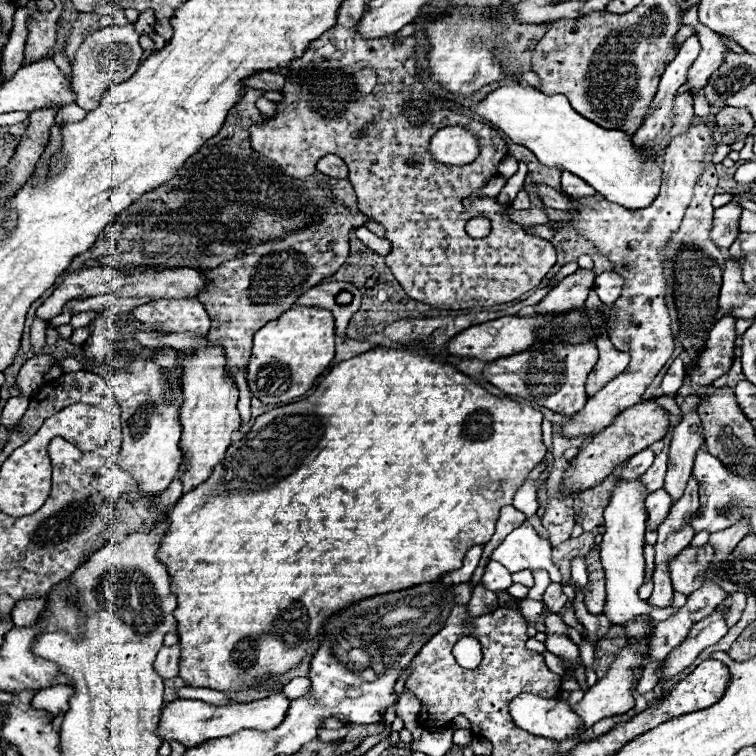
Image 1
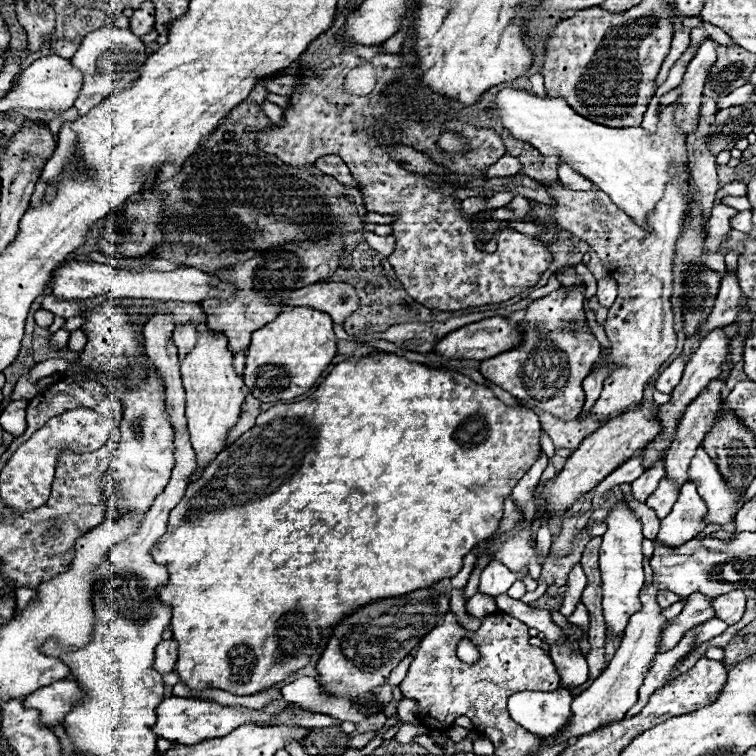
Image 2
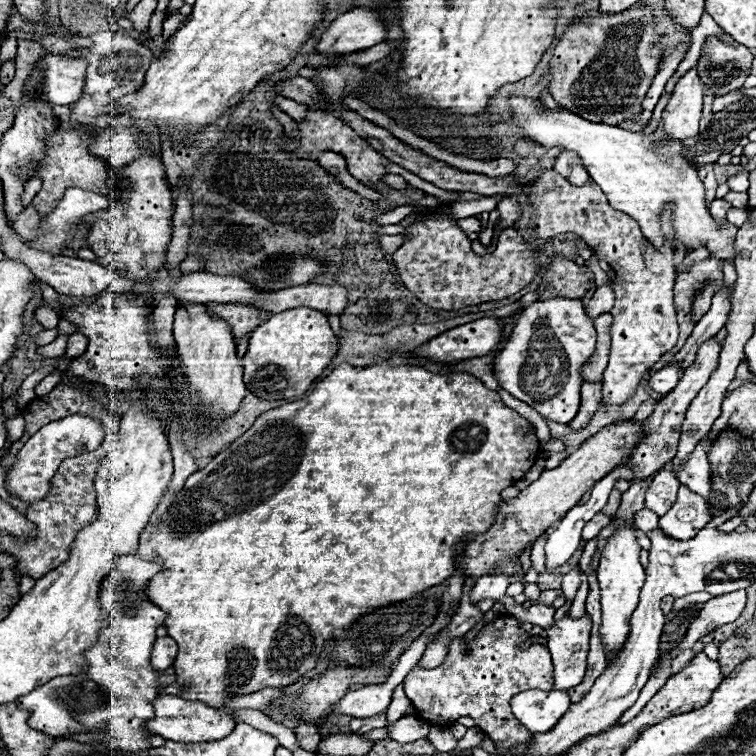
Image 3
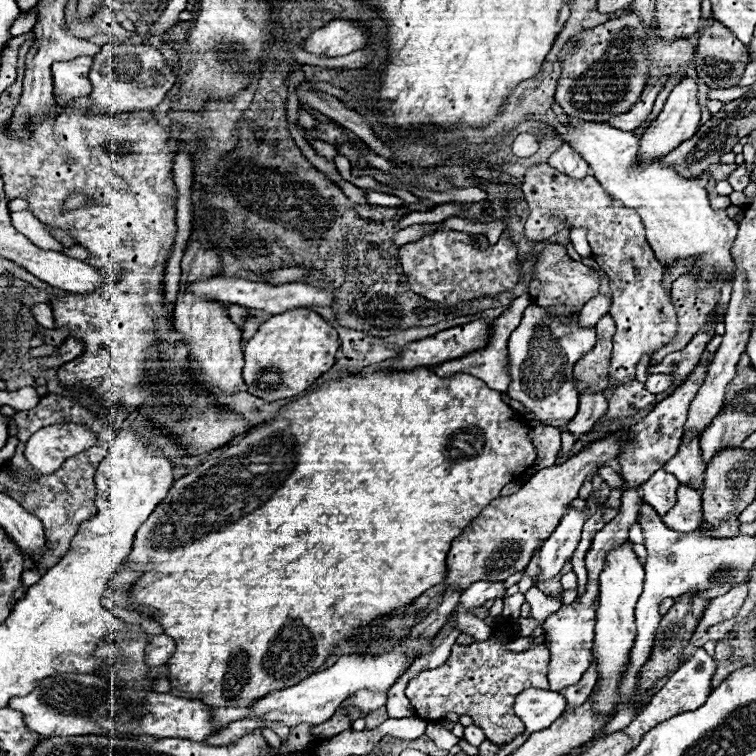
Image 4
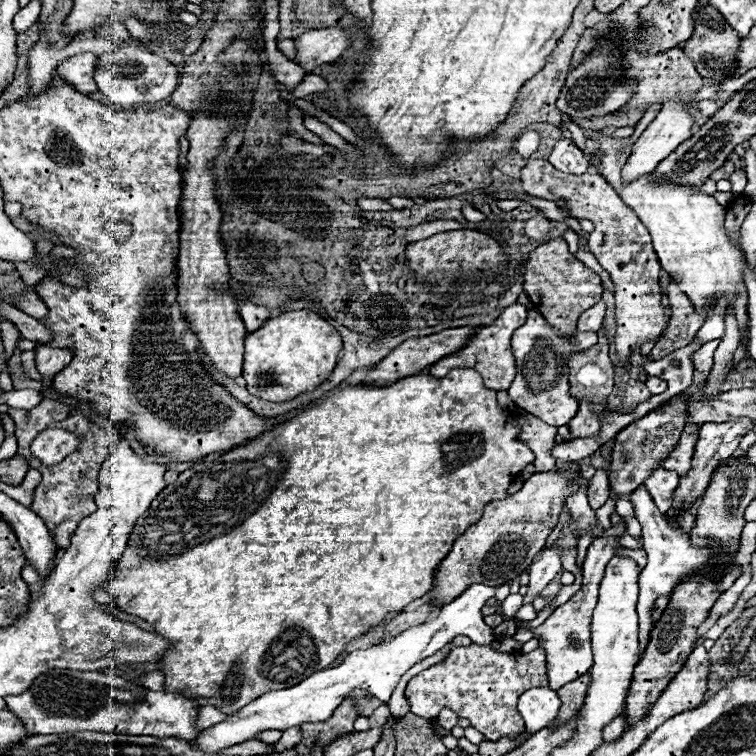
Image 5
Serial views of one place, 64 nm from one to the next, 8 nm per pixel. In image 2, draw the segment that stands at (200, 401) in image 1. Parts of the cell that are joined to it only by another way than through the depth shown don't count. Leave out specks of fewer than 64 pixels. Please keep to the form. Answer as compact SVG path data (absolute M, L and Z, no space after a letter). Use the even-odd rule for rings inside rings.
M206 324L200 326L176 326L172 342L178 348L178 358L182 366L182 382L186 390L186 420L190 432L190 444L196 452L196 470L188 478L194 482L206 466L224 450L228 432L236 426L240 418L240 406L244 402L244 382L236 376L232 368L232 354L228 352L226 336L208 330Z

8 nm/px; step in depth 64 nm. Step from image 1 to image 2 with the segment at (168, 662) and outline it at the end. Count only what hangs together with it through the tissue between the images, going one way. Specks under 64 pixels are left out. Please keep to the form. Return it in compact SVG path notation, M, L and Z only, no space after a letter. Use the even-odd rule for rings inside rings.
M162 640L162 642L158 644L158 648L156 648L154 668L156 668L160 674L174 672L176 658L178 658L178 642L176 642L176 640L172 640L172 642Z

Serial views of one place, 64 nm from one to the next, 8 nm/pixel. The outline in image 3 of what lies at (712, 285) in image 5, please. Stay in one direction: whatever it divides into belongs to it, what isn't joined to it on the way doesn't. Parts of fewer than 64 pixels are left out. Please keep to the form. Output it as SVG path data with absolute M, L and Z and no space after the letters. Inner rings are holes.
M508 96L510 118L522 130L524 138L544 146L544 148L560 148L576 152L582 160L582 166L590 174L590 178L602 188L612 208L618 208L632 216L642 228L644 236L654 244L662 246L662 232L658 216L664 204L674 204L674 228L676 234L672 238L674 250L680 248L700 248L708 246L710 256L720 260L734 258L734 240L738 228L726 222L724 226L716 226L706 204L704 204L704 186L696 176L696 170L682 156L682 142L668 138L664 148L650 148L652 142L664 140L666 132L662 122L650 134L632 132L610 124L598 124L590 120L582 120L578 114L558 106L548 108L530 100L526 96Z

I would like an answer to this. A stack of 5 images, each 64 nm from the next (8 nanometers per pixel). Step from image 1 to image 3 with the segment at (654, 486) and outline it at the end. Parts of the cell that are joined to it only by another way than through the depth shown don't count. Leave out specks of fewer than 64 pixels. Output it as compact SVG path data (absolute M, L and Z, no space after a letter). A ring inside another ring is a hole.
M656 474L648 476L646 480L636 480L636 482L632 482L630 490L622 494L622 504L620 504L618 512L616 512L616 520L622 520L622 522L624 522L624 520L626 520L626 522L632 522L632 520L634 520L634 512L640 510L640 508L644 508L644 496L646 496L646 490L650 488L654 476L656 476Z

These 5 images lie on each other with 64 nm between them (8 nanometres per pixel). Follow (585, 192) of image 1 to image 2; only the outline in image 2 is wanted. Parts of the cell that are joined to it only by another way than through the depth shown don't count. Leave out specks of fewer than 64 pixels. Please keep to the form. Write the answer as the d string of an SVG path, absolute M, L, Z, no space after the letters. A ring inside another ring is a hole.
M560 162L560 166L558 166L558 176L560 176L560 182L562 182L566 188L570 188L570 190L582 190L582 192L594 190L594 184L590 184L590 180L586 180L582 174L574 172L574 170L572 170L568 164L564 164L564 162Z

